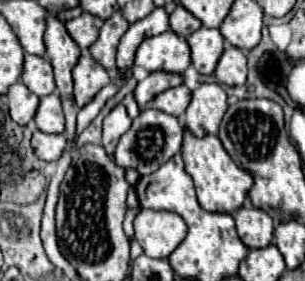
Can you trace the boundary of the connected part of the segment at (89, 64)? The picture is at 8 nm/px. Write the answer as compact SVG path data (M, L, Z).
M88 51L82 53L80 61L76 63L74 71L74 99L76 99L76 107L82 109L86 103L90 103L94 99L94 95L110 83L108 71L96 63Z

